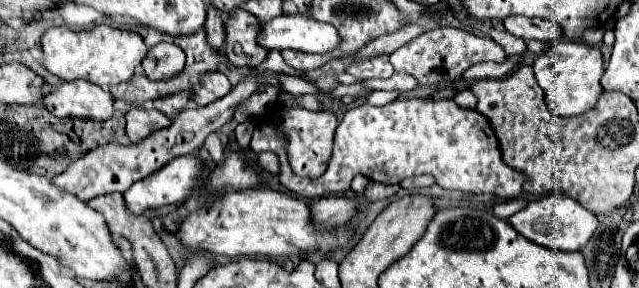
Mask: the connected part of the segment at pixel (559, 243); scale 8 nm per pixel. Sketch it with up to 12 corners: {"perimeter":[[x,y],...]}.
{"perimeter":[[563,194],[529,200],[507,222],[527,240],[581,250],[599,220]]}

